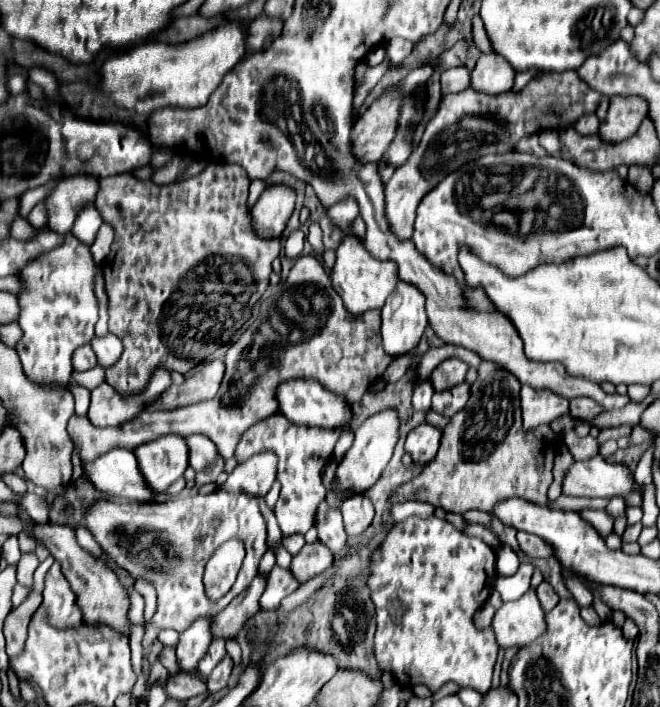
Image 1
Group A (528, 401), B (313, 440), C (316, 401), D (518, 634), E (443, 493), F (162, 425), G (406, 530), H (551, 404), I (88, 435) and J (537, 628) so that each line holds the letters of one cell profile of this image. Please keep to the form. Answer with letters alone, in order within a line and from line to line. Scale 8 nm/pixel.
A H
B
C
D J
E
F I
G

